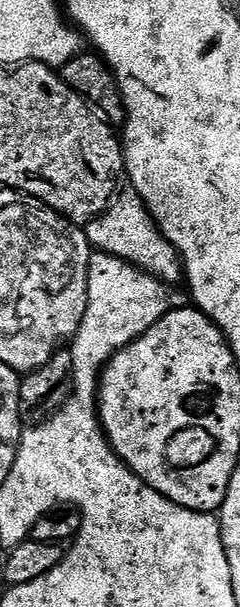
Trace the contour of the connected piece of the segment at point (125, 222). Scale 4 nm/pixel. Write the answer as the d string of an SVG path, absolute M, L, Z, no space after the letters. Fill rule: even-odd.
M133 187L119 188L110 206L98 217L87 221L84 228L86 237L97 252L110 253L114 257L124 259L138 269L145 269L167 286L173 287L184 277L184 269L180 264L177 249L158 229L154 216L142 202L141 195Z

